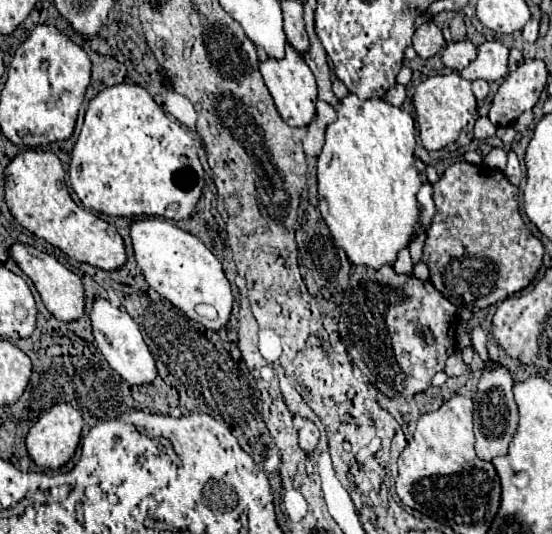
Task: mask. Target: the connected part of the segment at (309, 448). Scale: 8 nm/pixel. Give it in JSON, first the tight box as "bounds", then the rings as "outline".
{"bounds":[300,421,320,457],"outline":[[[306,421],[306,425],[300,429],[300,449],[304,455],[310,457],[314,453],[316,445],[318,445],[318,435],[320,433],[318,433],[316,425],[312,421]]]}

